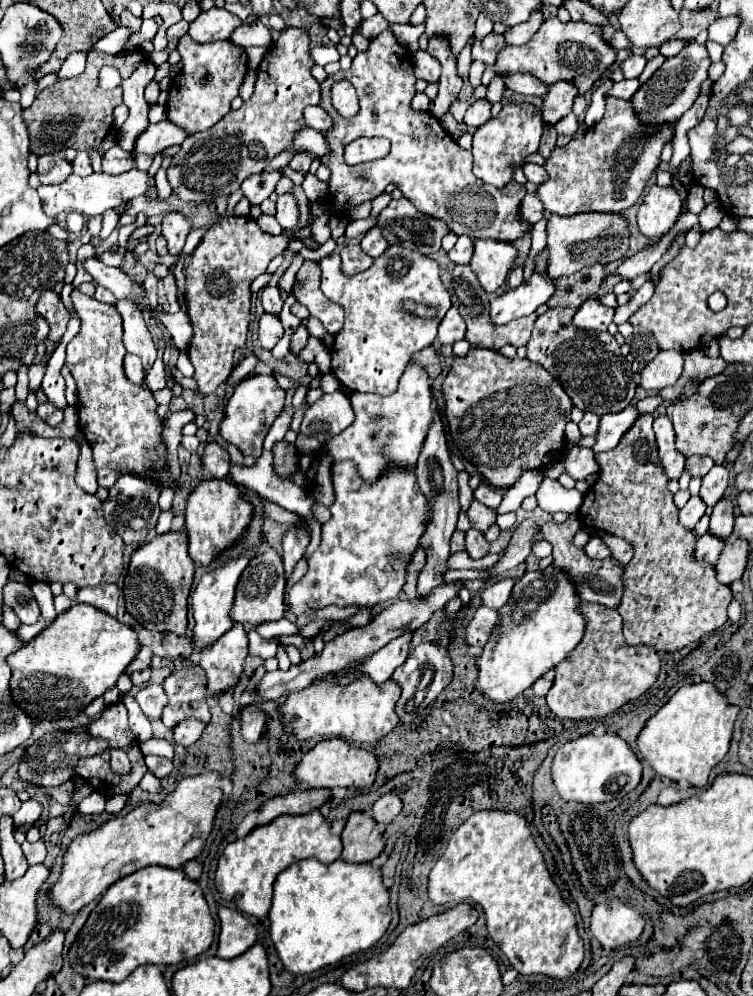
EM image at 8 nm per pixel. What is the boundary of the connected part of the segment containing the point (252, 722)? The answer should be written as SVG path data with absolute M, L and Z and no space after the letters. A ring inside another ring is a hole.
M252 703L242 709L240 717L240 735L244 737L246 743L256 743L262 735L264 727L264 713L260 709L260 703Z

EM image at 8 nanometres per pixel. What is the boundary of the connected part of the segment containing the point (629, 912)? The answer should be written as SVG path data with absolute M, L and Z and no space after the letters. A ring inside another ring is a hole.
M620 901L602 903L592 909L590 931L604 949L616 949L636 941L642 929L644 917Z

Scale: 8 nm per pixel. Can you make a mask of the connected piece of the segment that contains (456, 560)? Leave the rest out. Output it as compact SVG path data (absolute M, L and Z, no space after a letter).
M460 551L460 553L452 553L446 561L448 569L489 569L492 567L492 563L502 556L504 551L497 554L487 554L482 559L472 559L466 551Z

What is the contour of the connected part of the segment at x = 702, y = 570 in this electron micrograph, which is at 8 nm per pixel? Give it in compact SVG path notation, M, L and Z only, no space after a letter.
M650 413L640 415L610 453L596 455L596 463L600 467L598 481L586 491L584 501L578 509L578 517L586 527L622 537L634 549L634 557L626 565L626 571L622 575L624 595L620 605L616 607L616 611L624 619L626 643L648 645L654 647L658 653L672 653L694 643L702 635L720 629L728 621L726 607L732 601L732 593L726 585L716 581L712 565L698 565L692 559L692 547L696 537L692 531L682 529L682 525L678 525L678 507L674 505L672 493L666 487L668 477L658 465L658 449L654 441L652 421L654 417Z

